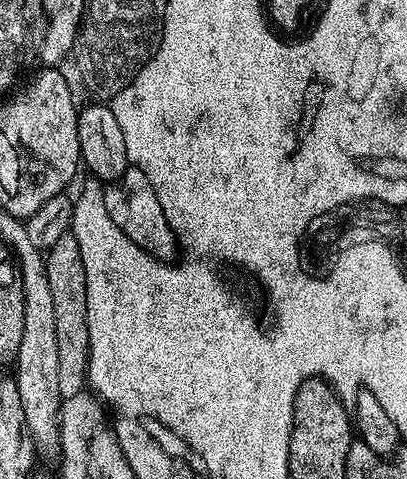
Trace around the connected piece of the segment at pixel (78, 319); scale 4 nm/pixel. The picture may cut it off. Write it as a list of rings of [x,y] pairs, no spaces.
[[[67,232],[52,244],[50,250],[45,251],[46,275],[52,292],[52,309],[56,312],[56,352],[60,352],[60,392],[63,399],[71,398],[83,393],[87,389],[88,356],[90,355],[90,341],[88,340],[88,288],[84,276],[84,260],[82,246],[76,240],[73,232]]]

